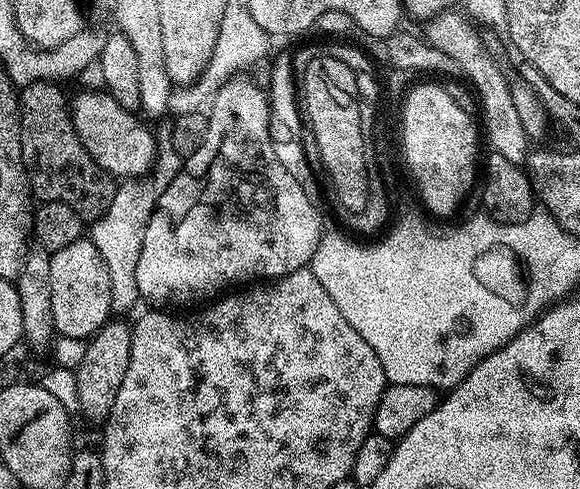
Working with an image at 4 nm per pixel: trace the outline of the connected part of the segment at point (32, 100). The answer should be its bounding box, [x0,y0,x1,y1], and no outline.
[19,82,117,222]

